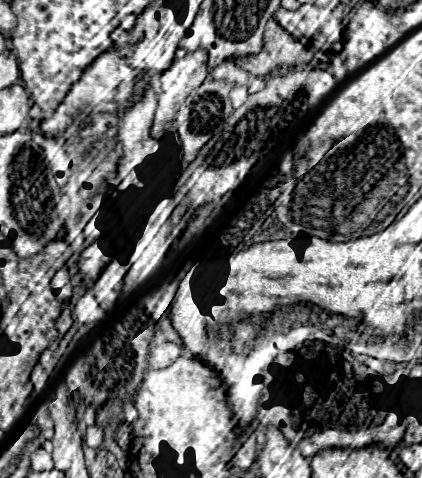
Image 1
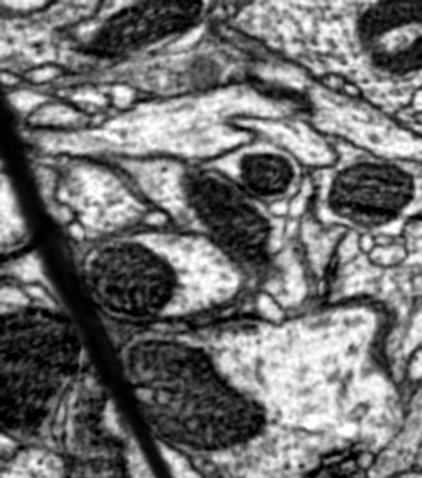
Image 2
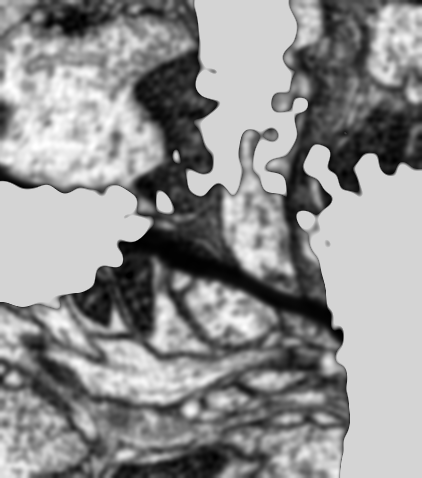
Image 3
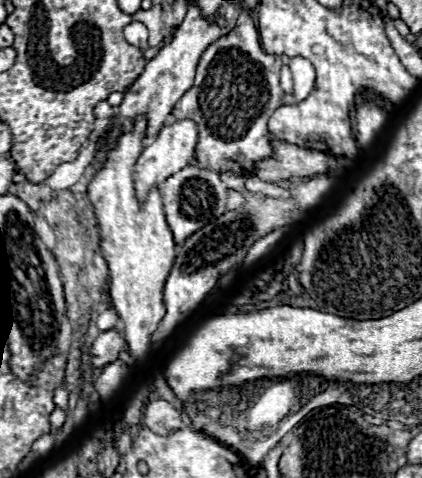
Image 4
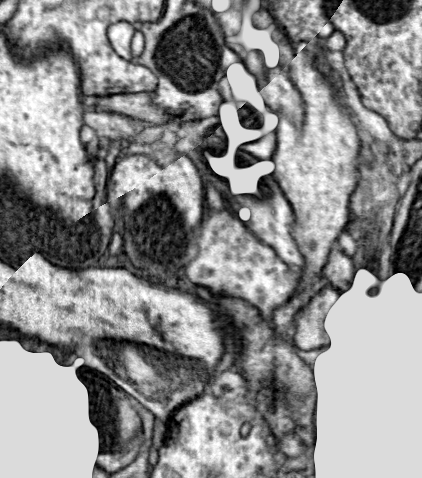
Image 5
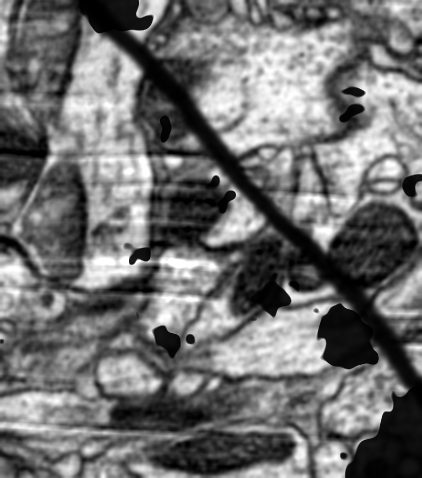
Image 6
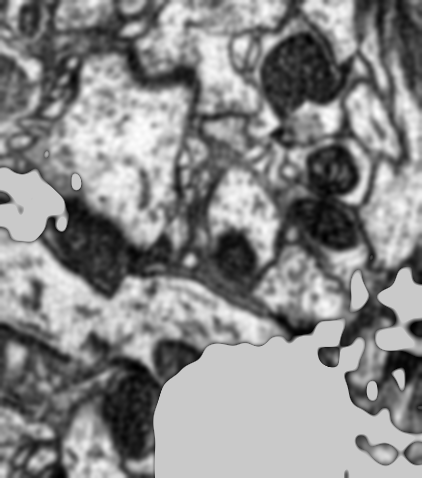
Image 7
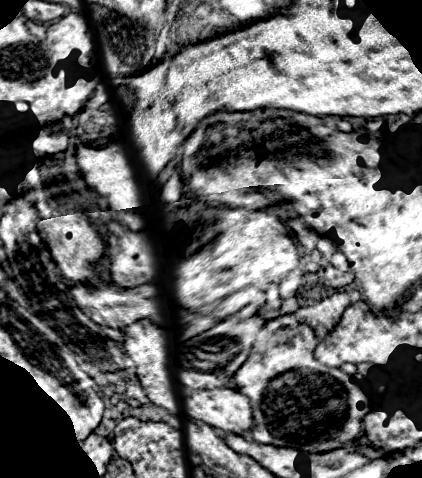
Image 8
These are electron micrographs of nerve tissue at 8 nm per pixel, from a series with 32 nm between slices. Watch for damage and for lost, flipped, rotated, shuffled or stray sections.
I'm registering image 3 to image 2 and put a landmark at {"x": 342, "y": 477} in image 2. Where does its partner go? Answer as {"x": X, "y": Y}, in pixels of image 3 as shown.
{"x": 65, "y": 1}

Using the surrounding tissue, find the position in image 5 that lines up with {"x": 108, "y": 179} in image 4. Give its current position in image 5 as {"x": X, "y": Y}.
{"x": 331, "y": 122}

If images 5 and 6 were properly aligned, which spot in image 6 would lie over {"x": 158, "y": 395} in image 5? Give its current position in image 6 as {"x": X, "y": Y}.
{"x": 30, "y": 229}

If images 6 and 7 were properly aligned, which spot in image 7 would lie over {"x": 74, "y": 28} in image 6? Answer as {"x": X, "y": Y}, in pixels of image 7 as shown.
{"x": 27, "y": 342}

